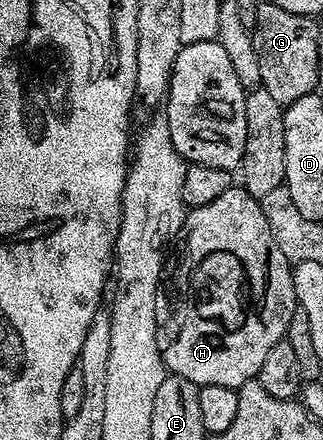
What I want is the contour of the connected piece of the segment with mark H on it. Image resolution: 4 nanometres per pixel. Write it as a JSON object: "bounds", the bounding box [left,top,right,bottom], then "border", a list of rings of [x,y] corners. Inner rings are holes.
{"bounds":[162,187,297,390],"border":[[[242,187],[227,189],[218,199],[213,199],[213,203],[191,209],[184,216],[182,231],[191,233],[189,264],[195,306],[185,318],[187,329],[183,329],[183,337],[162,350],[163,364],[174,376],[189,379],[197,386],[216,385],[238,390],[246,381],[258,378],[261,363],[265,363],[265,355],[269,355],[273,343],[287,336],[289,319],[293,319],[297,308],[292,262],[281,255],[273,231],[269,231],[260,198],[249,195],[249,191]]]}

